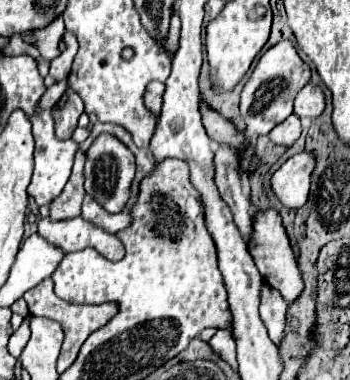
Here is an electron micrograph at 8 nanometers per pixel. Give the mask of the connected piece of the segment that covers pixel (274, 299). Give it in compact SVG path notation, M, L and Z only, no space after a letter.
M270 285L262 287L262 301L260 301L260 319L264 321L270 339L280 347L284 339L284 327L286 327L286 311L288 303L274 291Z

